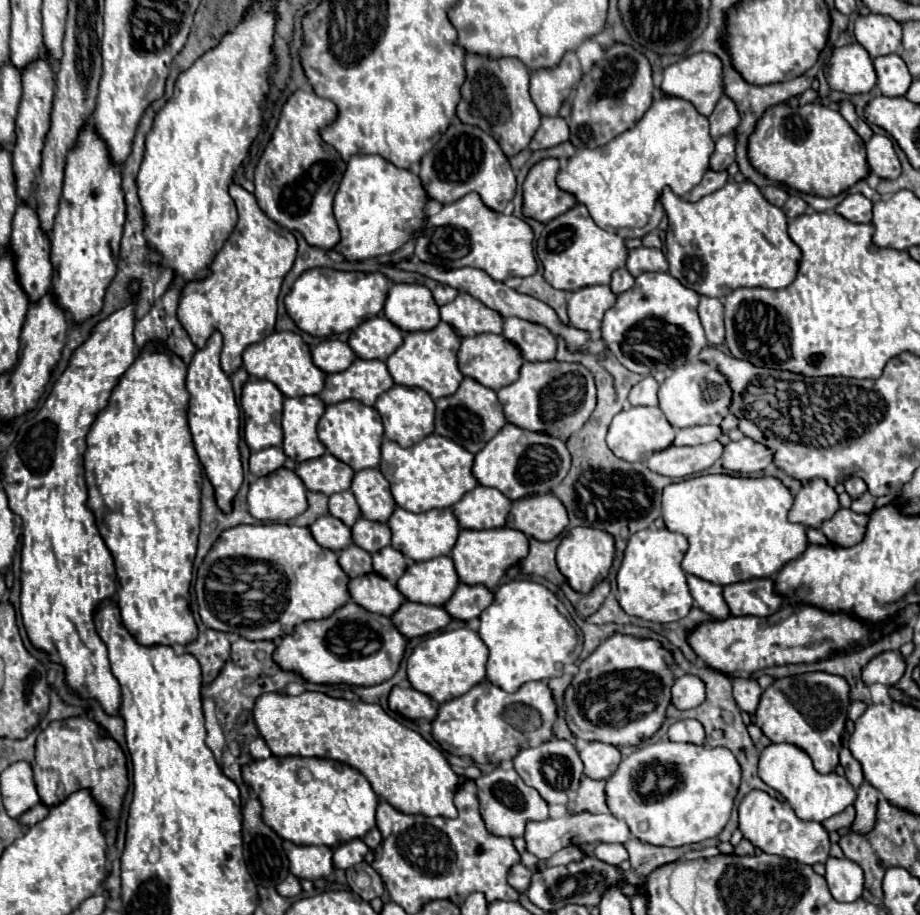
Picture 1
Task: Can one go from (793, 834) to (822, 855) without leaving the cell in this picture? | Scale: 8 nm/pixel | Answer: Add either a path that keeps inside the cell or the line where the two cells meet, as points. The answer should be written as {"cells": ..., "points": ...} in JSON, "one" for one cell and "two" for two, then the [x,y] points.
{"cells":"one","points":[[803,855]]}

